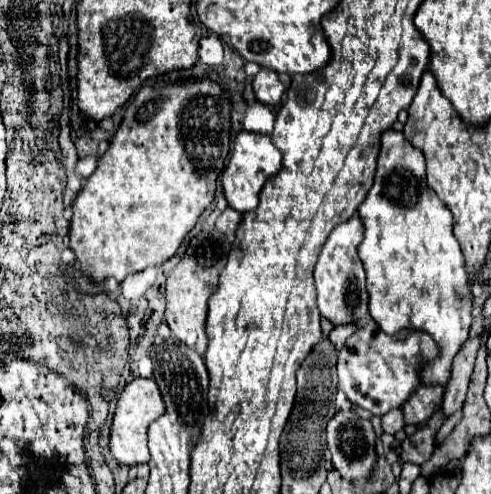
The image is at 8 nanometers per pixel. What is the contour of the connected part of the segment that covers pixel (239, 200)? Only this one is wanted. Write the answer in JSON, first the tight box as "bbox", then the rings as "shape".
{"bbox":[221,131,281,213],"shape":[[[241,131],[235,137],[229,163],[227,163],[227,167],[223,171],[223,177],[221,177],[223,193],[229,201],[229,205],[239,213],[253,211],[255,205],[259,203],[259,189],[265,185],[265,181],[271,175],[275,175],[279,171],[279,167],[281,167],[281,155],[279,155],[279,149],[271,143],[269,135]]]}

